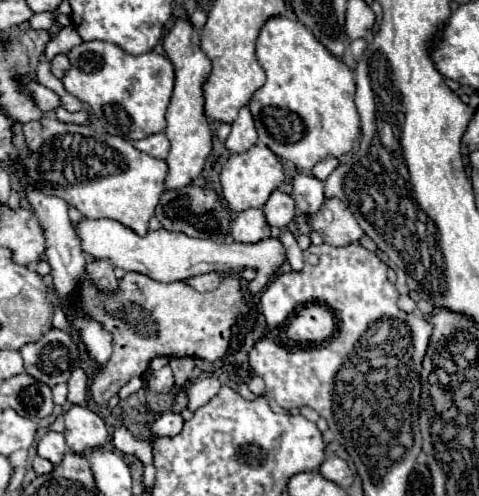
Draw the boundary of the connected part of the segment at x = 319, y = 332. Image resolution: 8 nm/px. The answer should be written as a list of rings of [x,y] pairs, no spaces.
[[[310,304],[294,316],[290,328],[286,330],[286,338],[298,344],[320,344],[332,336],[334,316],[326,306]]]

